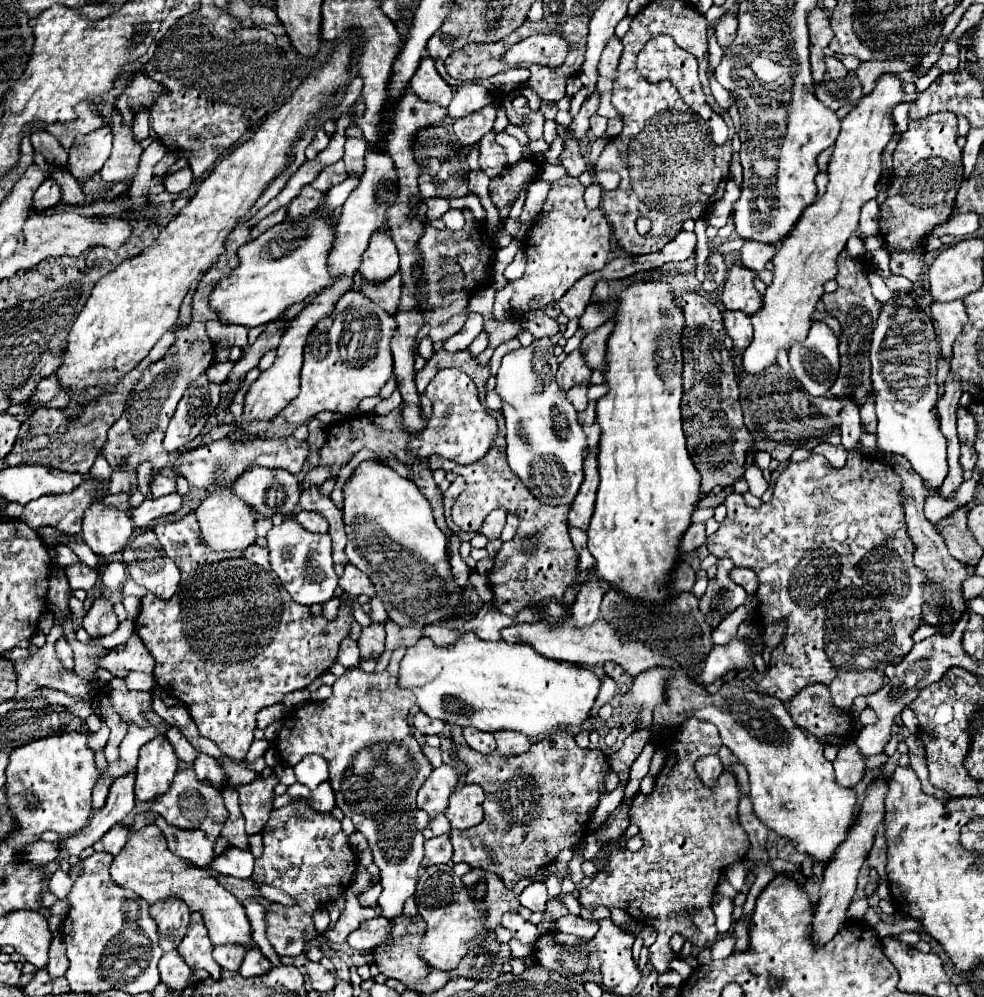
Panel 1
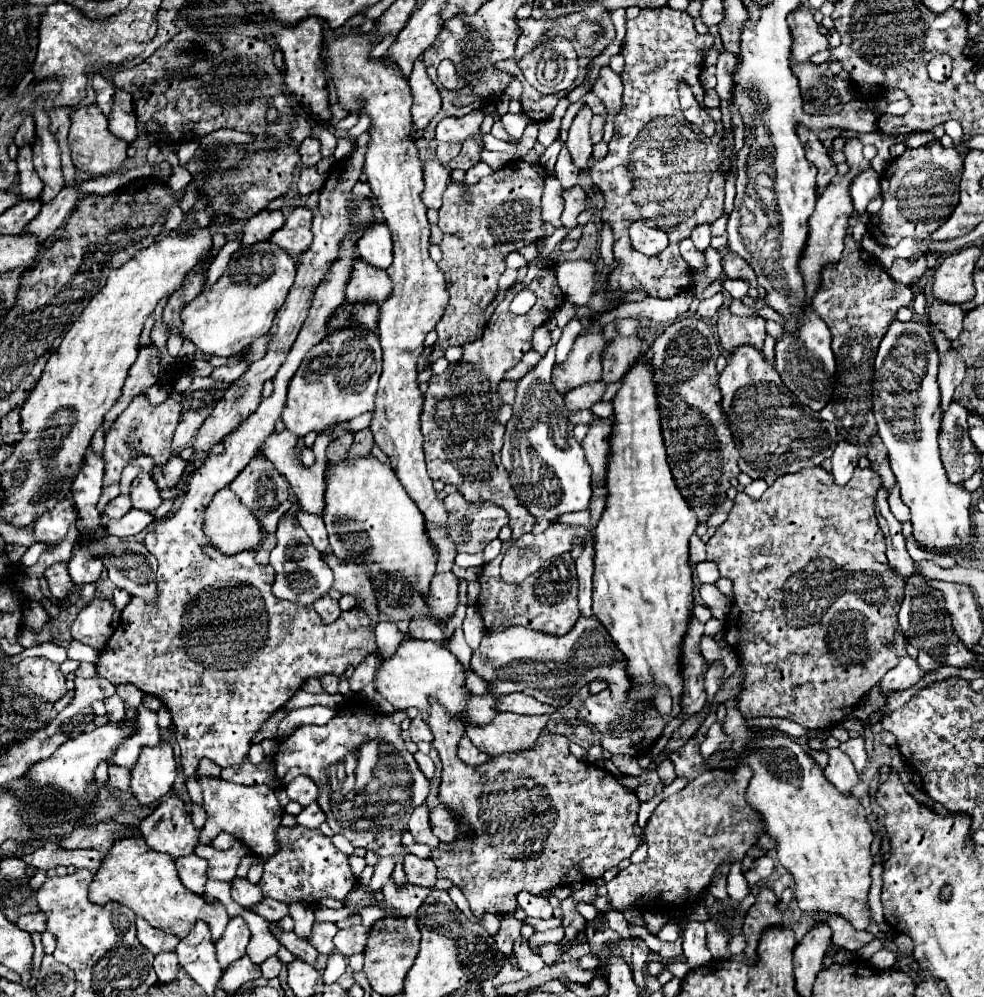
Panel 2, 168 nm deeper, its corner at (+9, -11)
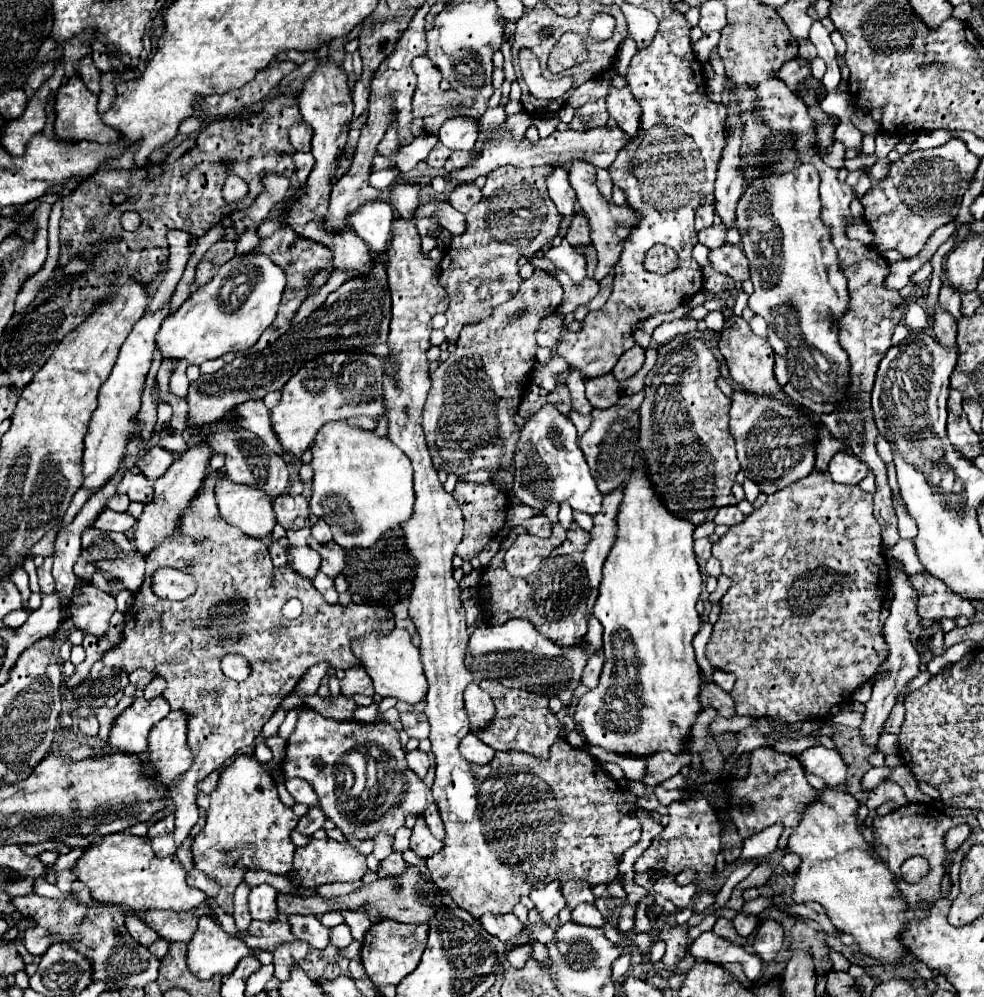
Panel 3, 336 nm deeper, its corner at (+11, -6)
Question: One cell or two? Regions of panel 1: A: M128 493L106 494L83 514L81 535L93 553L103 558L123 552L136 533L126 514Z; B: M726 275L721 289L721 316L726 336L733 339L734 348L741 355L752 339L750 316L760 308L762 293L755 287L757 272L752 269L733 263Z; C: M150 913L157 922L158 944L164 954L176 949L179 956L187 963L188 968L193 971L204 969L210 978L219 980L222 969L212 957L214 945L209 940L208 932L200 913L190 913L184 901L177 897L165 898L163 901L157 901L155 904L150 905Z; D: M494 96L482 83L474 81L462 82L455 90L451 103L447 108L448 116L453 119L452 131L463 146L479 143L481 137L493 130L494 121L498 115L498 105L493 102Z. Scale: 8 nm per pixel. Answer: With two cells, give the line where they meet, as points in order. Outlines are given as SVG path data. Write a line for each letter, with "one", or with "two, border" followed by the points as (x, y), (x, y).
A: two, border (101, 497), (101, 501), (104, 504), (125, 512)
B: two, border (721, 307), (742, 310), (750, 315)
C: two, border (190, 913), (187, 928), (176, 948)
D: two, border (492, 102), (473, 111), (454, 120)

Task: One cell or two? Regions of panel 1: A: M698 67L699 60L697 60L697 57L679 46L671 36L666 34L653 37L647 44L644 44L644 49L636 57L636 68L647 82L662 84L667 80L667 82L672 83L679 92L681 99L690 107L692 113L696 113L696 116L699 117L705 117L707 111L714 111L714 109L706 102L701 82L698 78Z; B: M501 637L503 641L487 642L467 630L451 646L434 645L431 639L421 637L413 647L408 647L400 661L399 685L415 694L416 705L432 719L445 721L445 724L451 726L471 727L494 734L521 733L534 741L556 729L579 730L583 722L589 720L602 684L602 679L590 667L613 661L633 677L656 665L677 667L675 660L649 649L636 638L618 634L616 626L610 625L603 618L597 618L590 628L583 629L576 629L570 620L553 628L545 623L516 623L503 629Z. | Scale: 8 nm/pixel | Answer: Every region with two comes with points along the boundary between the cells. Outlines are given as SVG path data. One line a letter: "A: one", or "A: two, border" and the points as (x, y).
A: one
B: two, border (503, 641), (529, 643), (548, 658), (566, 660), (588, 668)

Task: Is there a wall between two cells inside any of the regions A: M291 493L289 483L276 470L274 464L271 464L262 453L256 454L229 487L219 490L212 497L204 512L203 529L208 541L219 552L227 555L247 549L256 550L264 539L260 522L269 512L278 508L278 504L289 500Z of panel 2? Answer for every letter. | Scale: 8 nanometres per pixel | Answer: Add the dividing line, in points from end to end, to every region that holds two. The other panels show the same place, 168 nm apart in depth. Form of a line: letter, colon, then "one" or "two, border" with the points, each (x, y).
A: two, border (229, 486), (244, 504), (260, 521)

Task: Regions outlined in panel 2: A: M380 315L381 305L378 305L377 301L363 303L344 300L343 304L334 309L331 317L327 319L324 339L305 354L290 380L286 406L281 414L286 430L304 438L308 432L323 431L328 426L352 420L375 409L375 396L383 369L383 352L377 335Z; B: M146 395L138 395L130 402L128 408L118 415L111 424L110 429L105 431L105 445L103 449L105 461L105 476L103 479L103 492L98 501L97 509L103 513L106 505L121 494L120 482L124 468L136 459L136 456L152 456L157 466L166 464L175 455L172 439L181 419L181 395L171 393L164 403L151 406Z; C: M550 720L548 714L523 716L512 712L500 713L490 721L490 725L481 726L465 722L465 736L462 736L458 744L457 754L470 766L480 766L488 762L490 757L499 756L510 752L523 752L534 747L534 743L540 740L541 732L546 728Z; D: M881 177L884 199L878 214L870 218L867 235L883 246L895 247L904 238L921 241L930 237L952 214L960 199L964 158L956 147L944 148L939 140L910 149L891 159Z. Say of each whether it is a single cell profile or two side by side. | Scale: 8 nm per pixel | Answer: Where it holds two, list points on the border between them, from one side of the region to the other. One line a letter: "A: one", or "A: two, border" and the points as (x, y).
A: two, border (376, 333), (364, 328), (347, 327), (343, 330), (333, 331), (330, 334), (324, 335)
B: one
C: two, border (465, 734), (479, 748), (491, 756)
D: one

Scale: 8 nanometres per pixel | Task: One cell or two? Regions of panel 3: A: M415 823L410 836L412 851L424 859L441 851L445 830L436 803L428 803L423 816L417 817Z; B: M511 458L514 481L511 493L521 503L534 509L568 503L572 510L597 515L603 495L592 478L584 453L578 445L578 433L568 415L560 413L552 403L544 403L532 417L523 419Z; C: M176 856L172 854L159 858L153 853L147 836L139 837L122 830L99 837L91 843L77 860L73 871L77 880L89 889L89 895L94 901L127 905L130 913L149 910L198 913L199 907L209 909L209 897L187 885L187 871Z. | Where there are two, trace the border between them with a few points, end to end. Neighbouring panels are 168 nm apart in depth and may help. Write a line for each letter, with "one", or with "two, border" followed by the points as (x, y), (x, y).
A: two, border (423, 816), (429, 832), (442, 842)
B: one
C: one

